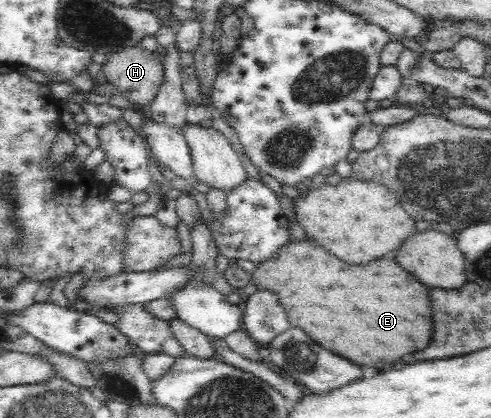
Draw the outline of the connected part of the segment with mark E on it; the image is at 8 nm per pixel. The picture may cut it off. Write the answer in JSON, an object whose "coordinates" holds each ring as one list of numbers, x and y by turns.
{"coordinates":[[307,237,291,240,271,257,259,261,250,275,250,283,256,291,266,289,276,297,277,303,286,311,290,327,299,327,315,343,323,343,325,349,349,361,365,363,377,369,383,363,391,363,409,353,421,351,431,339,427,291,423,285,419,285,419,281,411,277,412,274,390,257,369,260,359,265,343,263,321,247,321,244]]}

